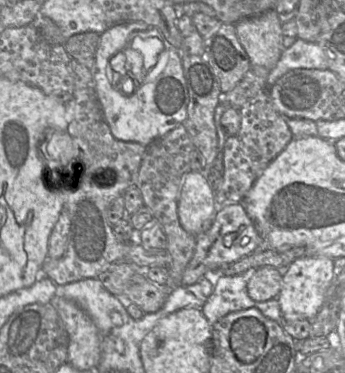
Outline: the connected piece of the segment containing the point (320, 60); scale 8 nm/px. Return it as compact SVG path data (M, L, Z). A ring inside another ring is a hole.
M299 38L291 47L284 49L277 65L266 79L267 90L288 71L300 68L328 69L325 52L318 43Z

